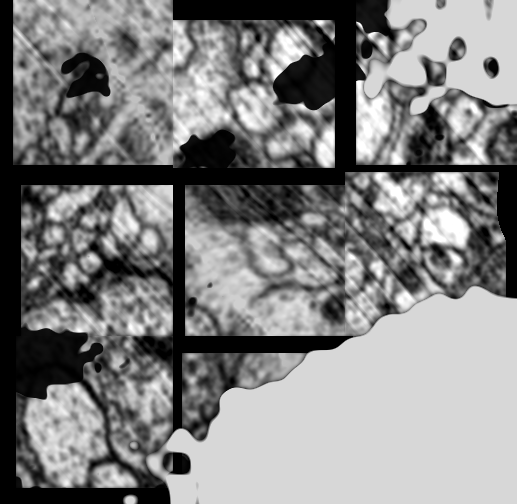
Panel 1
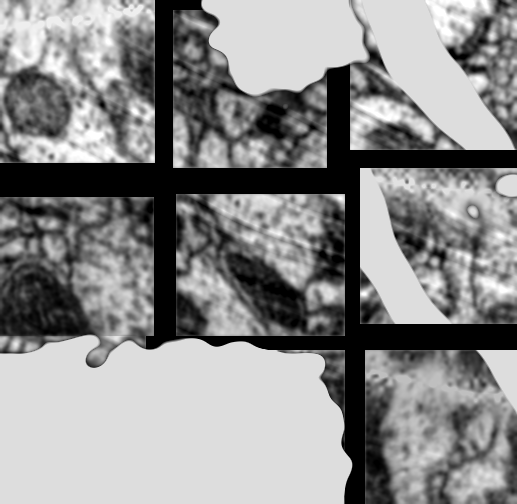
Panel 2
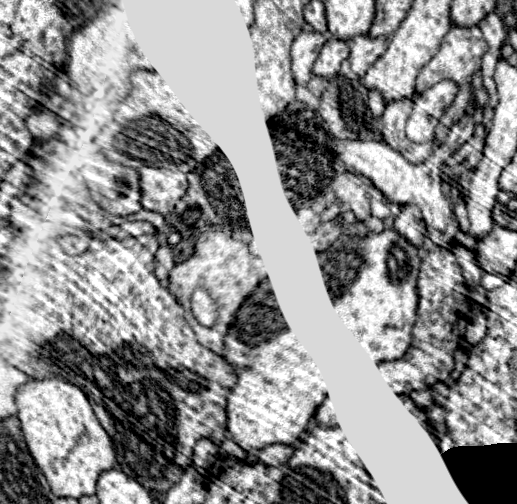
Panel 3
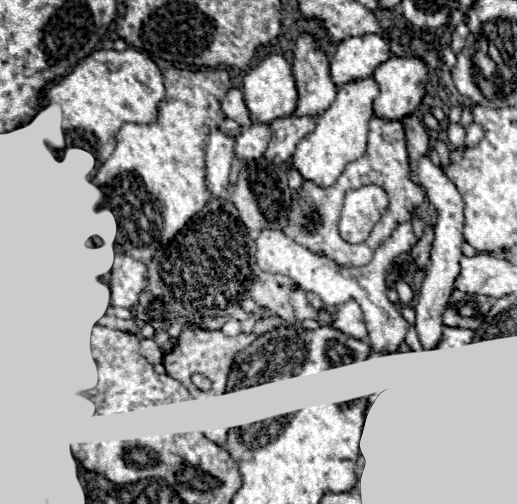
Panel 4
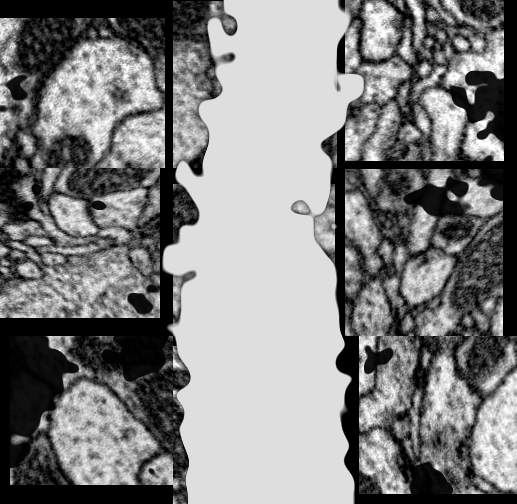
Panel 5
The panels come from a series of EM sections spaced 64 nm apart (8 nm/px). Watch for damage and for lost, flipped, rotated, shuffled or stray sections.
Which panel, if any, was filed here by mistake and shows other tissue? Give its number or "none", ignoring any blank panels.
2

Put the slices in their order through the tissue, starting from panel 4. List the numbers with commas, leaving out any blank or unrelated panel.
4, 3, 5, 1

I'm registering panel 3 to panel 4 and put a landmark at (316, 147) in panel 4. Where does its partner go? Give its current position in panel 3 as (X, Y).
(394, 54)

